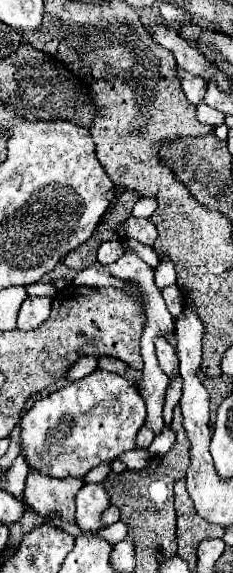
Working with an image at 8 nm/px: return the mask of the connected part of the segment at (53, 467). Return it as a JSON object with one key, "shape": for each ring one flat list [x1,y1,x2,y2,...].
{"shape":[[92,371,84,379,74,381,68,387,34,403,34,407,20,419,20,451,24,451,28,467,36,469,42,475,52,475,58,479,64,477,82,479,96,465,104,461,114,461,124,451,134,449,136,433,144,425,144,421,146,421,146,403,136,385,108,371]]}

